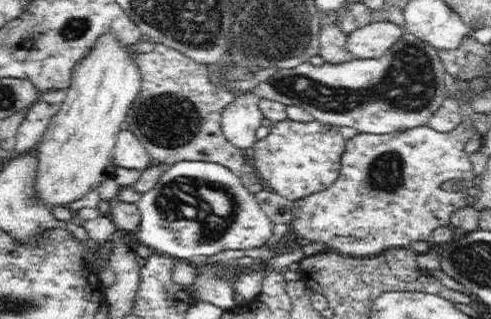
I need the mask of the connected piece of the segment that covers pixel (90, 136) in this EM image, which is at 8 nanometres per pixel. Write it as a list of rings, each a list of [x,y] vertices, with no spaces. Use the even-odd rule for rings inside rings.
[[[102,34],[96,40],[94,48],[88,52],[88,56],[74,65],[66,98],[60,104],[59,111],[50,119],[36,151],[38,166],[34,187],[42,203],[50,207],[68,206],[71,202],[82,198],[89,190],[98,188],[106,178],[114,177],[115,138],[125,127],[128,110],[142,89],[141,72],[133,58],[134,55],[127,46],[121,44],[116,34]]]

